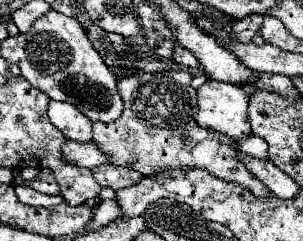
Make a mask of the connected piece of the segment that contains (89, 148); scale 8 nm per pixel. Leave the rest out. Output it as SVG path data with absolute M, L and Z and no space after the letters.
M69 140L63 146L63 156L67 162L77 164L77 166L85 166L85 168L95 168L95 166L103 166L103 164L111 164L109 154L105 154L97 142L73 142Z

